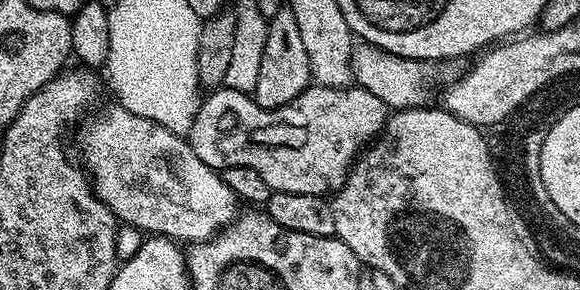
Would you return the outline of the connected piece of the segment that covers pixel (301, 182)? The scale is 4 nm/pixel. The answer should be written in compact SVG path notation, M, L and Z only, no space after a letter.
M227 87L217 88L209 92L212 93L209 97L207 94L203 98L200 112L196 114L196 122L190 134L192 150L198 159L202 159L202 163L214 171L232 165L247 165L262 177L272 191L278 193L315 197L328 195L328 192L331 194L347 181L358 154L365 148L363 145L368 140L371 142L383 130L386 106L382 99L359 87L347 91L320 87L315 91L316 102L308 113L308 126L290 126L284 133L284 149L279 149L268 142L266 130L258 130L253 137L248 130L249 94L235 93Z

